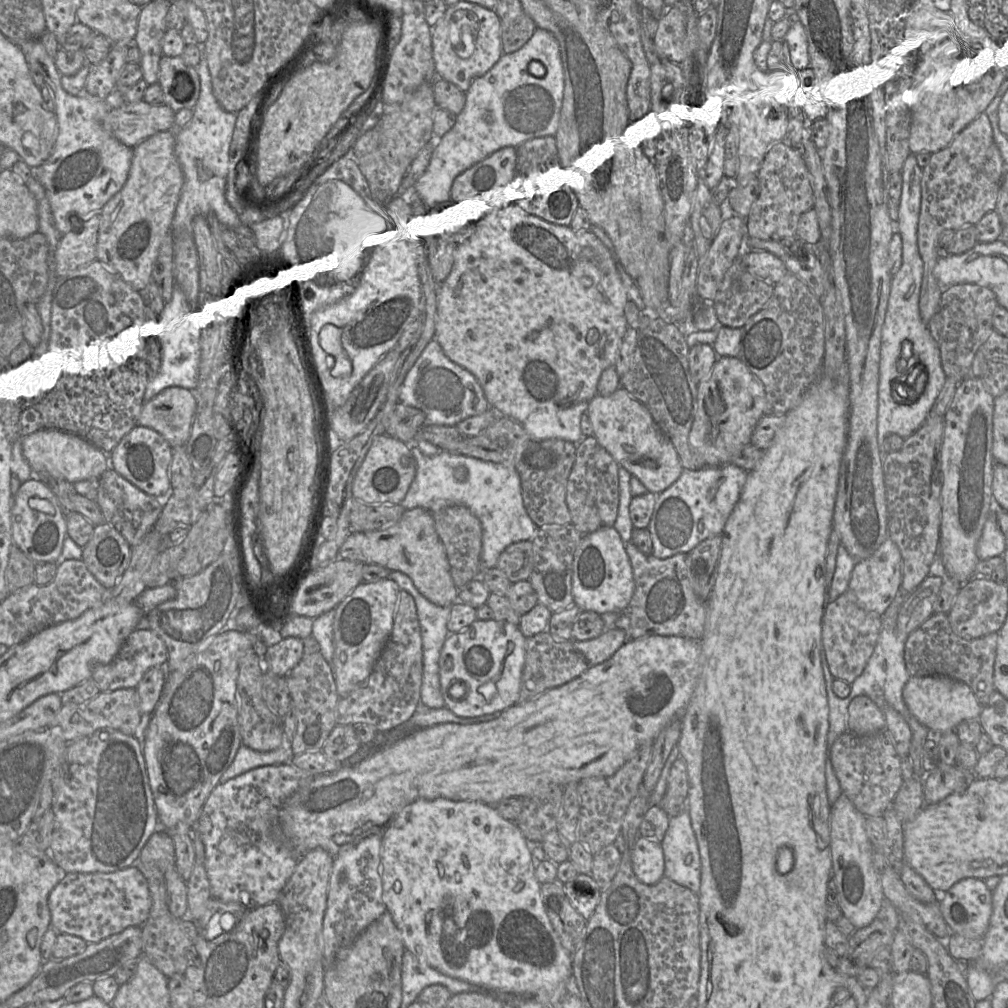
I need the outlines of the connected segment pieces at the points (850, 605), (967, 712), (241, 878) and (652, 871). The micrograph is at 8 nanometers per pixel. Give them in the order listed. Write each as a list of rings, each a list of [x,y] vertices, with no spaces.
[[[847,590],[835,601],[827,602],[822,617],[822,648],[834,679],[852,684],[862,674],[878,640],[882,616],[864,610],[856,597]]]
[[[939,675],[911,676],[903,688],[902,696],[910,713],[933,735],[955,730],[964,720],[978,719],[983,707],[968,685]]]
[[[291,762],[260,766],[215,786],[193,827],[205,848],[205,869],[213,898],[255,909],[276,903],[300,857],[285,837],[279,811],[314,775]]]
[[[639,836],[631,853],[632,868],[637,879],[654,885],[664,876],[665,861],[660,842]]]

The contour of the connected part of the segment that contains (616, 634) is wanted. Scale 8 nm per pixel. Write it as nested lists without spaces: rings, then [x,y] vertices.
[[[613,628],[605,630],[594,639],[573,641],[573,645],[585,657],[589,666],[596,666],[611,658],[627,640],[627,631]]]

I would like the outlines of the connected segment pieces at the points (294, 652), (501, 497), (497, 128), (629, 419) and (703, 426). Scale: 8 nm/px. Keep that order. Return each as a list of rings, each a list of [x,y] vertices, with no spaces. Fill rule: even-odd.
[[[289,637],[268,646],[262,661],[266,672],[285,677],[299,663],[303,654],[303,640]]]
[[[424,439],[405,443],[415,459],[416,473],[399,504],[405,510],[422,507],[430,512],[451,505],[467,507],[480,520],[482,526],[482,572],[496,568],[500,554],[509,545],[520,541],[532,541],[535,537],[539,527],[525,509],[520,476],[511,462],[495,463],[441,450]],[[459,466],[464,466],[468,470],[468,478],[464,482],[457,481],[454,476],[454,471]]]
[[[537,28],[521,49],[512,54],[502,54],[488,73],[472,82],[465,93],[466,104],[457,116],[456,125],[447,135],[434,143],[431,161],[425,173],[415,183],[415,192],[425,211],[430,216],[437,216],[453,209],[454,180],[495,152],[507,147],[517,150],[525,142],[538,138],[551,137],[556,141],[564,101],[564,87],[559,44],[551,32]],[[532,61],[539,61],[544,65],[546,74],[543,78],[537,78],[529,73],[528,68]]]
[[[620,386],[608,396],[596,394],[586,410],[593,436],[615,459],[646,487],[648,492],[660,494],[681,475],[683,467],[670,439],[661,431],[648,409]]]
[[[718,356],[710,373],[697,386],[697,407],[688,435],[689,445],[705,459],[707,467],[729,464],[750,443],[766,406],[765,390],[736,356]]]

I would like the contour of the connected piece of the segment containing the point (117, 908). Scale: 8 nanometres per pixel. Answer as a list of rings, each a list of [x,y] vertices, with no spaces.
[[[137,865],[111,873],[66,873],[48,896],[51,927],[97,943],[131,926],[142,926],[151,908],[148,883]]]

